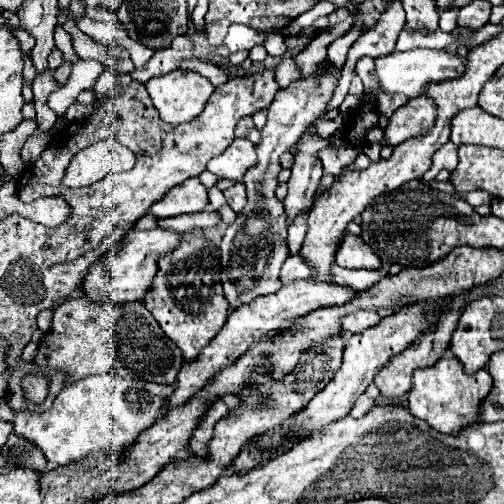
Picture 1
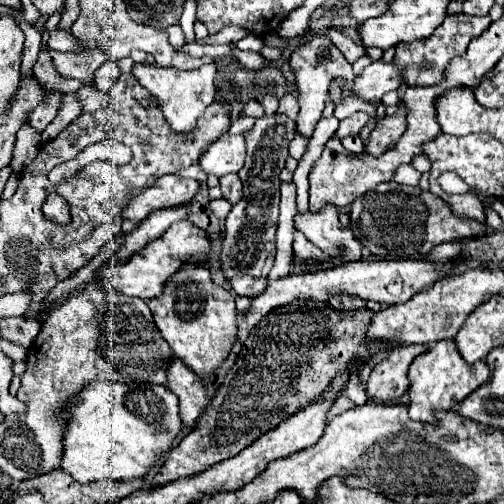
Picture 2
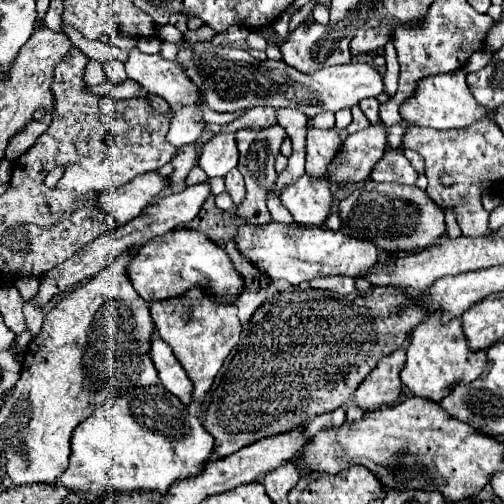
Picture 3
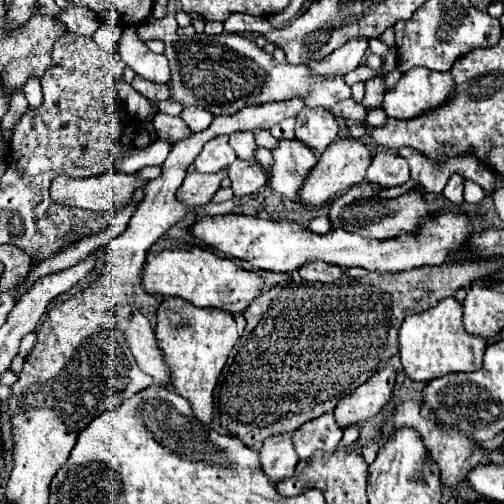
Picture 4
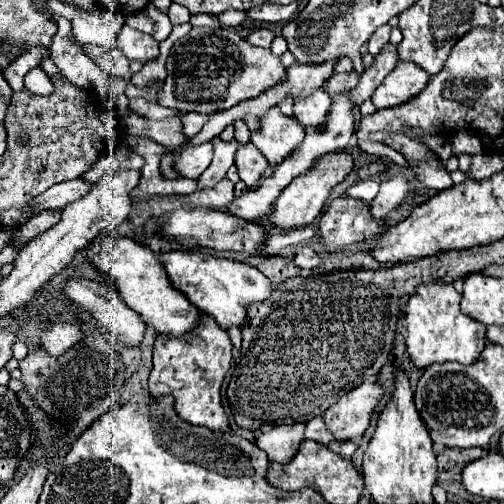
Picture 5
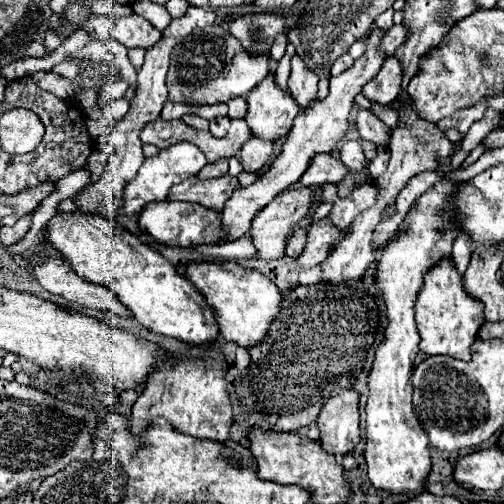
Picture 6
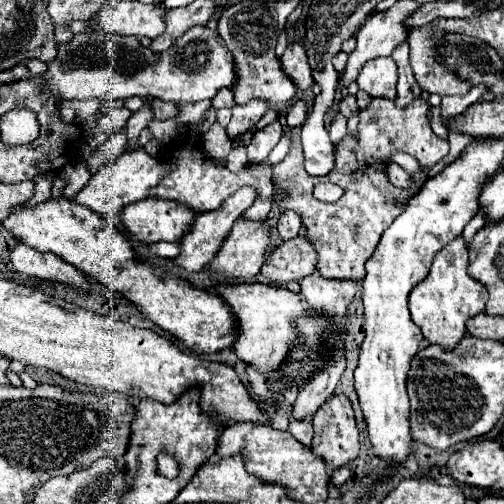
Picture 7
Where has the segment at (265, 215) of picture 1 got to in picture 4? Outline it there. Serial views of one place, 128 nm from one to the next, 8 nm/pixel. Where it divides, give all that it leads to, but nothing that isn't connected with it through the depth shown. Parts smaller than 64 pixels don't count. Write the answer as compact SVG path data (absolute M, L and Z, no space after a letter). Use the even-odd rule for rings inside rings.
M234 132L230 134L230 146L236 150L238 158L244 158L248 162L254 162L256 164L256 140L254 140L254 134L252 132Z

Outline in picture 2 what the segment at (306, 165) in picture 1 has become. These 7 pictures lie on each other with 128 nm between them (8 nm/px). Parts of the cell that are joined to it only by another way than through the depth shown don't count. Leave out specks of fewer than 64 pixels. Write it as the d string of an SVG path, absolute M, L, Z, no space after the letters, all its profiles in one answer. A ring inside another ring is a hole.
M316 36L310 44L300 46L292 58L290 58L290 66L296 74L296 86L298 86L298 102L300 102L300 114L296 118L296 132L300 136L304 136L308 142L312 138L312 132L318 124L318 120L322 118L322 110L324 110L324 98L328 96L328 88L334 76L346 76L346 72L352 72L352 66L348 66L346 58L340 54L340 50L330 42L330 38L326 36Z

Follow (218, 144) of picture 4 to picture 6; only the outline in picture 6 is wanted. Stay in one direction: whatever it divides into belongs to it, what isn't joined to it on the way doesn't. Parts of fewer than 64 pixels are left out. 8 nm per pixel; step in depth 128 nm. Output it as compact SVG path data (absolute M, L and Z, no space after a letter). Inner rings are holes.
M180 142L180 144L174 144L166 150L162 150L156 158L146 158L138 176L126 184L124 188L124 208L122 208L122 214L138 214L146 208L146 204L152 204L152 202L164 202L166 196L168 196L168 190L174 186L174 184L180 184L184 182L186 178L190 176L196 176L204 166L208 164L204 152L190 144L190 142Z

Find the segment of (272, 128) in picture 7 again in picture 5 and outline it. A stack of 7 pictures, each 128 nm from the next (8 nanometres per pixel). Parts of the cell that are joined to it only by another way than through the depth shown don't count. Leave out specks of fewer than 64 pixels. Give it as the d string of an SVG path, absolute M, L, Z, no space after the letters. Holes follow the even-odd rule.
M242 144L236 152L236 168L238 168L238 176L246 184L246 188L254 188L260 182L260 178L264 176L268 162L256 150L254 144Z

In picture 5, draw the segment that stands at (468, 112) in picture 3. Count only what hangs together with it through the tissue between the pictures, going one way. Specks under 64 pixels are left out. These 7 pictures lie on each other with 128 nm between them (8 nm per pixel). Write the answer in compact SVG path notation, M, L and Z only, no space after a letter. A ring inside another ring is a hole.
M398 62L398 66L382 80L374 90L372 102L378 110L394 108L402 102L408 102L412 96L420 94L424 84L428 84L430 74L412 62Z

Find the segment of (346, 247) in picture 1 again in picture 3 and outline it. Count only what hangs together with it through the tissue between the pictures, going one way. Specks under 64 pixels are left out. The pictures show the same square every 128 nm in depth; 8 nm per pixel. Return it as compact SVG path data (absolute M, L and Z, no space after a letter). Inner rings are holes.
M304 174L296 184L284 188L280 200L298 226L322 228L330 216L332 192L328 182L314 182Z

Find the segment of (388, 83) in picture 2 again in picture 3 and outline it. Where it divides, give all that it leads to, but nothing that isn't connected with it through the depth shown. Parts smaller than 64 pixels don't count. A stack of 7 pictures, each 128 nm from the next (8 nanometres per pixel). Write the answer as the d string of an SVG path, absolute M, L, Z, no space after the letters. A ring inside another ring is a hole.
M196 42L192 48L182 48L178 62L184 64L188 76L200 86L202 96L214 112L240 112L252 106L272 108L298 108L308 118L320 114L320 110L338 112L342 108L358 106L364 98L378 98L384 92L382 72L364 62L352 62L348 66L320 68L314 74L302 74L282 60L254 60L246 50L234 46L214 46L212 42ZM206 80L214 80L214 90L206 92Z

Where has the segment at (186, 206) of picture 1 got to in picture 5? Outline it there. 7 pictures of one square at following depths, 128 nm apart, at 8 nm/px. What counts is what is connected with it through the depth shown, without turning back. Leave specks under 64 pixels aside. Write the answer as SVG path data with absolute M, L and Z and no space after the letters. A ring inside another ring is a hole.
M76 178L70 182L60 182L50 186L42 196L36 198L36 210L54 210L54 208L66 208L68 204L80 200L80 196L84 196L84 192L88 192L90 182Z

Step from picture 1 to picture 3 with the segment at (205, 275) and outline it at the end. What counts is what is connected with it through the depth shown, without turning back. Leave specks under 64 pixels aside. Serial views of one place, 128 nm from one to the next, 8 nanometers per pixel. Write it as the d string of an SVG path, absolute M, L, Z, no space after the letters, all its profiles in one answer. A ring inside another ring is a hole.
M190 288L186 294L180 294L178 298L168 298L164 302L150 304L152 320L160 338L172 348L174 356L194 382L194 400L202 402L226 356L240 340L242 326L236 316L238 308L234 304L210 300L210 296L202 288Z

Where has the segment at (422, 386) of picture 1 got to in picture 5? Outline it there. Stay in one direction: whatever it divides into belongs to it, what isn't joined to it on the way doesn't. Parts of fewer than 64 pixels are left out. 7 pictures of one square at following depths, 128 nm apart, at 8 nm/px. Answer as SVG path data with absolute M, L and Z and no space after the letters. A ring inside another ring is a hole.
M422 284L406 306L406 354L414 368L424 370L434 362L474 364L488 344L484 324L470 320L460 310L460 294L450 284Z

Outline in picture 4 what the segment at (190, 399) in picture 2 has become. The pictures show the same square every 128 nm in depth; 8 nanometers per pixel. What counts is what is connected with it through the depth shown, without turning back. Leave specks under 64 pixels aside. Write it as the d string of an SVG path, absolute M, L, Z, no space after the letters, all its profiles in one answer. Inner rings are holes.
M122 306L116 308L116 322L126 332L126 342L136 356L138 366L156 382L170 386L170 368L164 364L164 356L160 352L150 320L138 308Z

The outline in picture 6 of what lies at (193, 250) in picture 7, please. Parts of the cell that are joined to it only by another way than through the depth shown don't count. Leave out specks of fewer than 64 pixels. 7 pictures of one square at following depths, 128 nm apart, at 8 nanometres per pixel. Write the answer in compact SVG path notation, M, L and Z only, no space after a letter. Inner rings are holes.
M378 28L370 34L370 38L366 40L366 54L360 60L356 60L356 64L350 70L342 72L340 76L330 78L330 92L324 100L318 100L316 104L312 104L312 108L306 108L304 112L300 112L296 116L294 126L282 146L282 152L270 164L270 168L264 174L260 174L254 184L250 184L248 188L238 188L234 192L234 196L230 196L230 200L226 202L226 206L222 210L222 228L226 232L226 238L222 242L232 242L232 240L244 236L252 224L252 216L256 216L256 212L260 212L260 208L264 208L268 202L272 202L274 196L284 192L288 186L296 184L316 154L332 154L336 150L338 142L344 140L344 136L348 132L350 112L352 112L356 94L362 92L364 84L368 84L368 80L372 80L372 76L376 76L376 72L380 70L380 64L384 62L384 54L378 52L378 48L376 48L382 36L384 36L384 32Z

